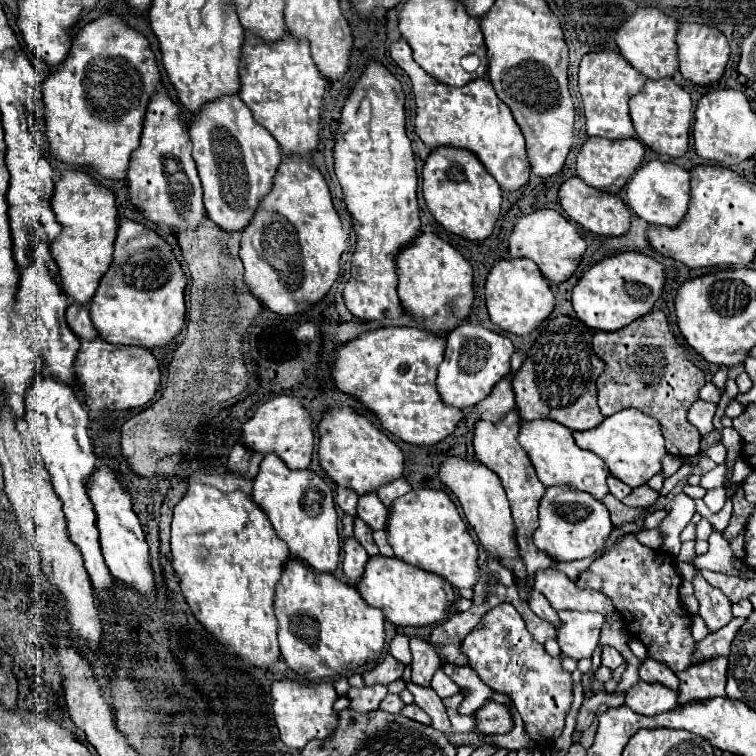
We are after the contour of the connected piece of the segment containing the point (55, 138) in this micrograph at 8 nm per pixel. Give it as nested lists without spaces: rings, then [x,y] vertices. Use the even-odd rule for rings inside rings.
[[[101,12],[93,22],[85,24],[73,38],[69,56],[55,66],[43,82],[45,100],[45,126],[51,154],[67,164],[91,166],[105,178],[125,178],[131,152],[139,146],[143,116],[149,96],[159,84],[159,68],[149,40],[133,30],[115,12]]]

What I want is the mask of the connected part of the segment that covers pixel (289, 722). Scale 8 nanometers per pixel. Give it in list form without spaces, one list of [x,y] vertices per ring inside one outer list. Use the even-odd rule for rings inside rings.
[[[277,680],[271,686],[271,704],[273,704],[273,714],[277,720],[277,728],[281,734],[281,740],[291,746],[301,750],[309,740],[315,738],[325,738],[337,728],[339,714],[333,708],[337,702],[337,692],[333,682],[321,680],[321,682],[311,682],[311,684],[301,684],[295,680]]]

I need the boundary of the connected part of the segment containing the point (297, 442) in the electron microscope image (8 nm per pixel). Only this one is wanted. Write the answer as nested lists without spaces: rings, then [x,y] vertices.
[[[275,396],[273,400],[261,404],[255,416],[243,424],[243,444],[253,448],[255,452],[269,454],[271,450],[281,456],[281,460],[289,468],[309,468],[313,456],[313,430],[311,430],[311,416],[303,408],[303,404],[295,396]]]

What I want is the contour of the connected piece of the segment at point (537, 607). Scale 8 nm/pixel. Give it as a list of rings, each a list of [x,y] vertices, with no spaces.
[[[531,588],[531,600],[529,600],[529,604],[531,604],[531,610],[533,610],[539,618],[549,620],[551,624],[557,626],[557,612],[551,608],[551,604],[549,604],[549,600],[547,600],[545,596],[537,594],[535,588]]]

